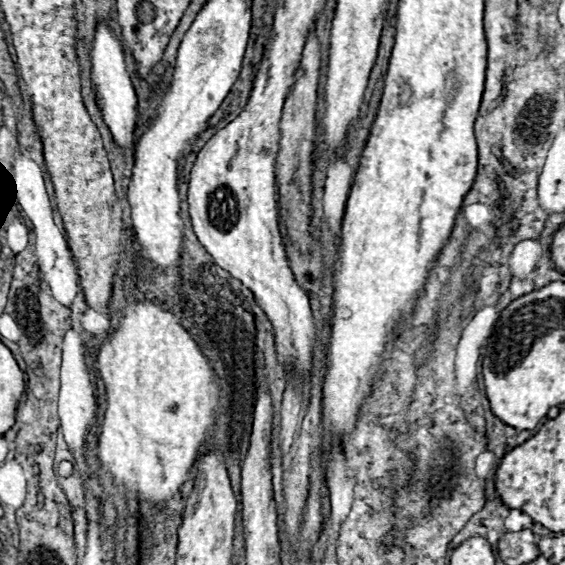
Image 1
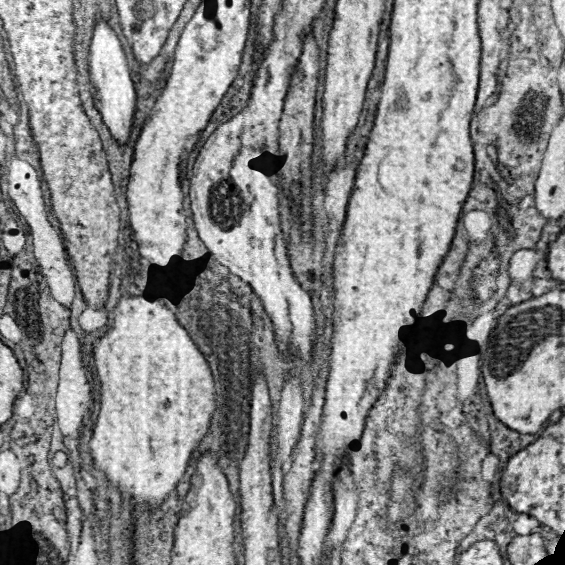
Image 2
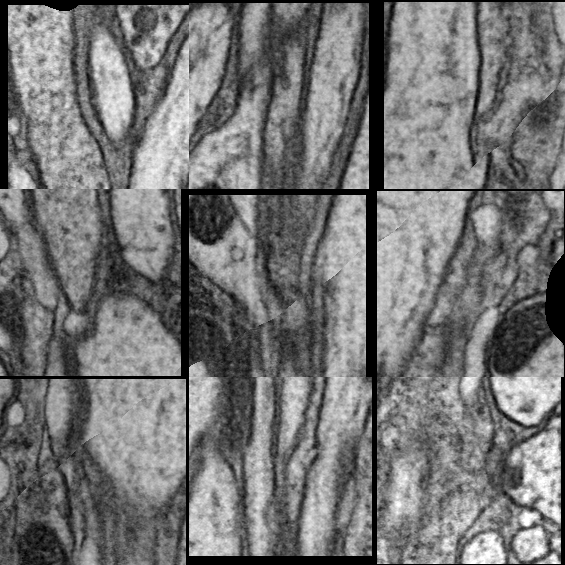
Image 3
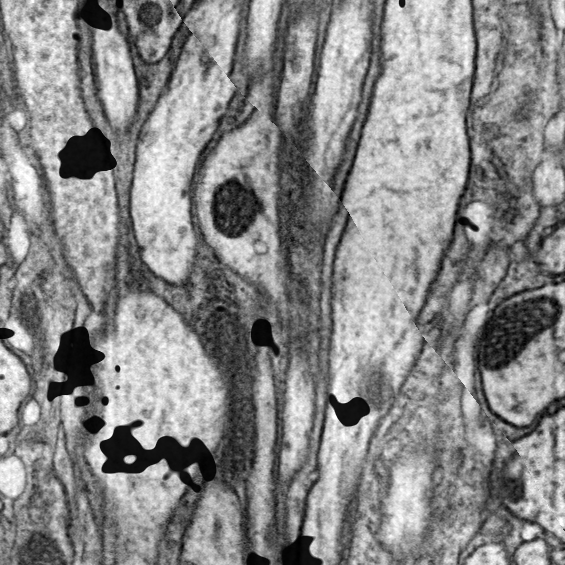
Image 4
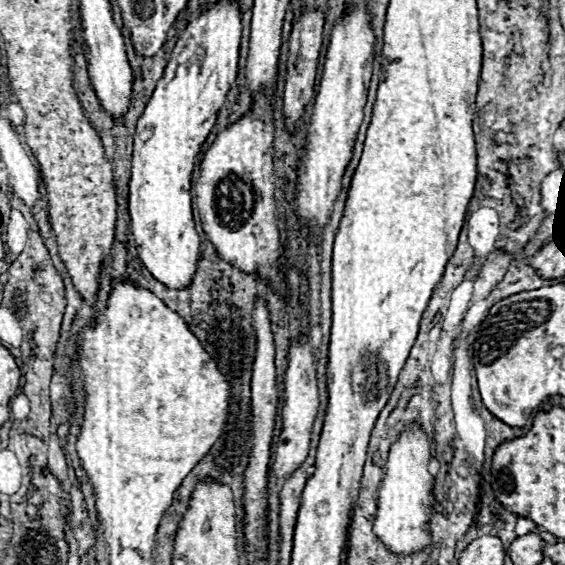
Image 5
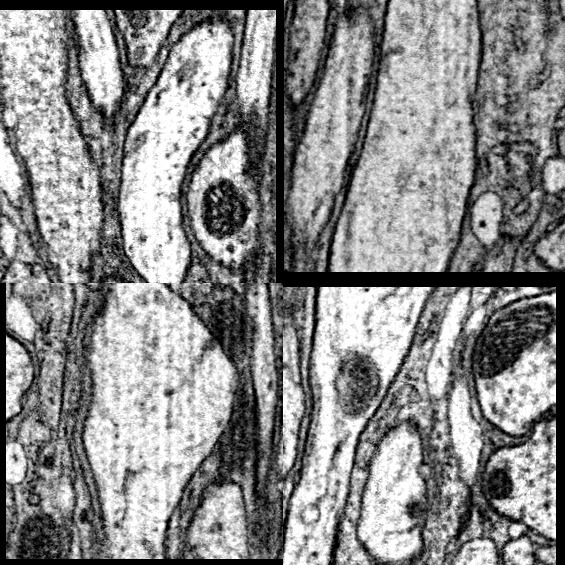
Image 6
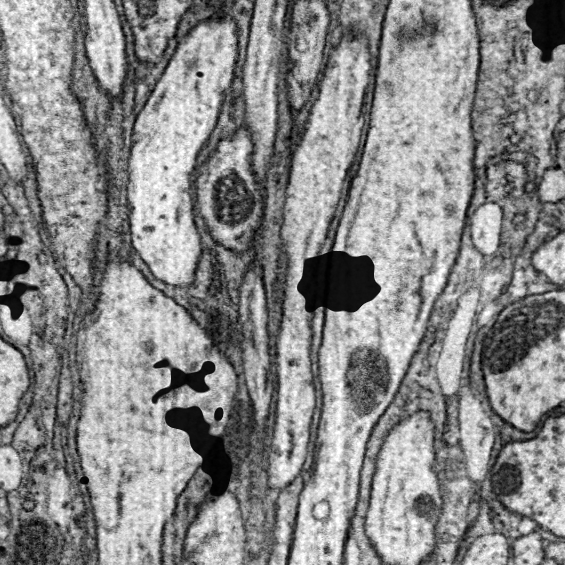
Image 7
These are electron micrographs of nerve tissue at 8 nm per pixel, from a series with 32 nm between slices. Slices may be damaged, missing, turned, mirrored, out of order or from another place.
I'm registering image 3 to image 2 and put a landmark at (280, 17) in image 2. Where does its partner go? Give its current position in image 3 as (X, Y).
(265, 26)

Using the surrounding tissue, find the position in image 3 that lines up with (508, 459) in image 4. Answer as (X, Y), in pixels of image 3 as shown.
(506, 446)

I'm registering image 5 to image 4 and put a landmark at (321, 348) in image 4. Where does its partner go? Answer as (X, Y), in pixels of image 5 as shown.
(323, 343)

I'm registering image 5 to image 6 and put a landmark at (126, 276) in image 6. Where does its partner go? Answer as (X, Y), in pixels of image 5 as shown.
(135, 272)

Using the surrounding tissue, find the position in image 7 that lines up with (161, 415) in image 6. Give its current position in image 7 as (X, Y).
(156, 421)

